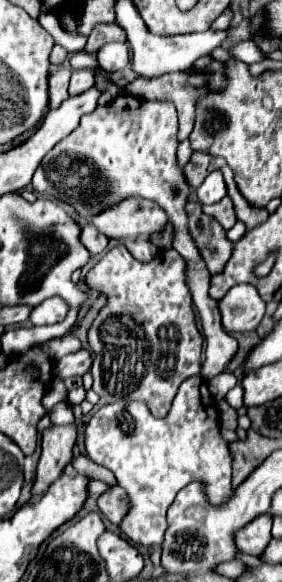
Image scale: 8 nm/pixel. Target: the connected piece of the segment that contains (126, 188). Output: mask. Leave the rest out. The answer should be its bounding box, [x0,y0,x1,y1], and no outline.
[32,95,238,379]

